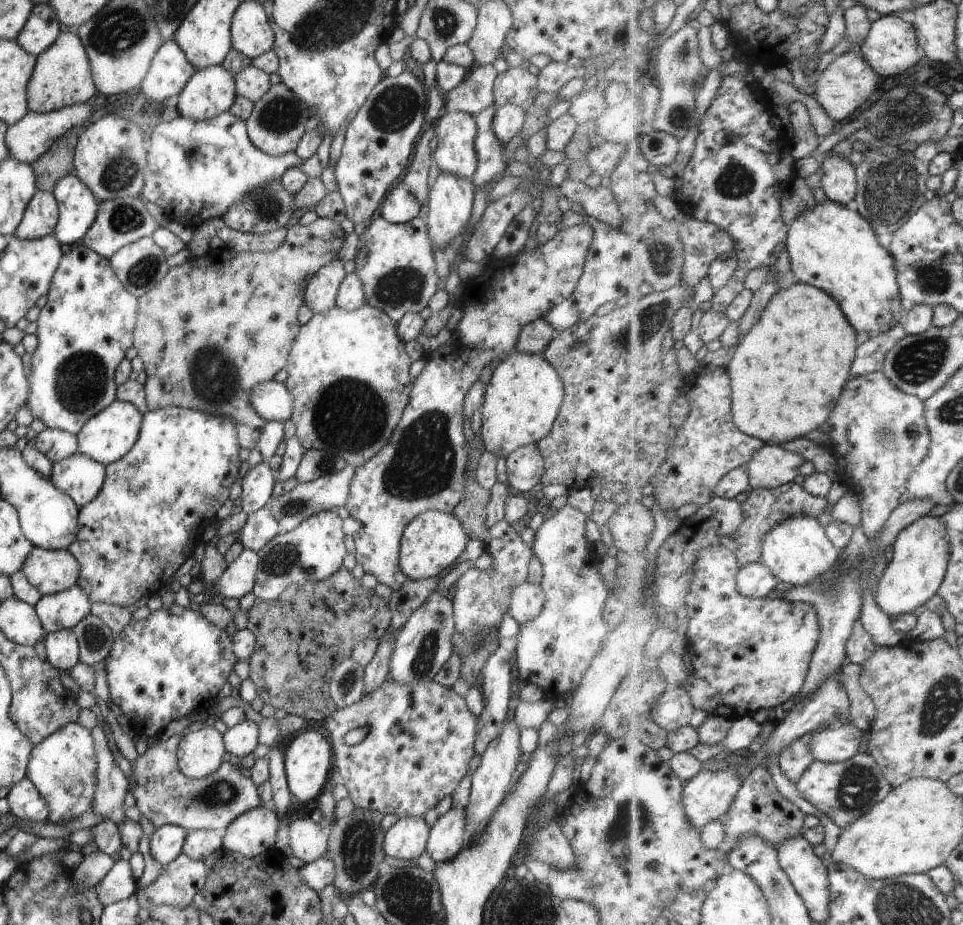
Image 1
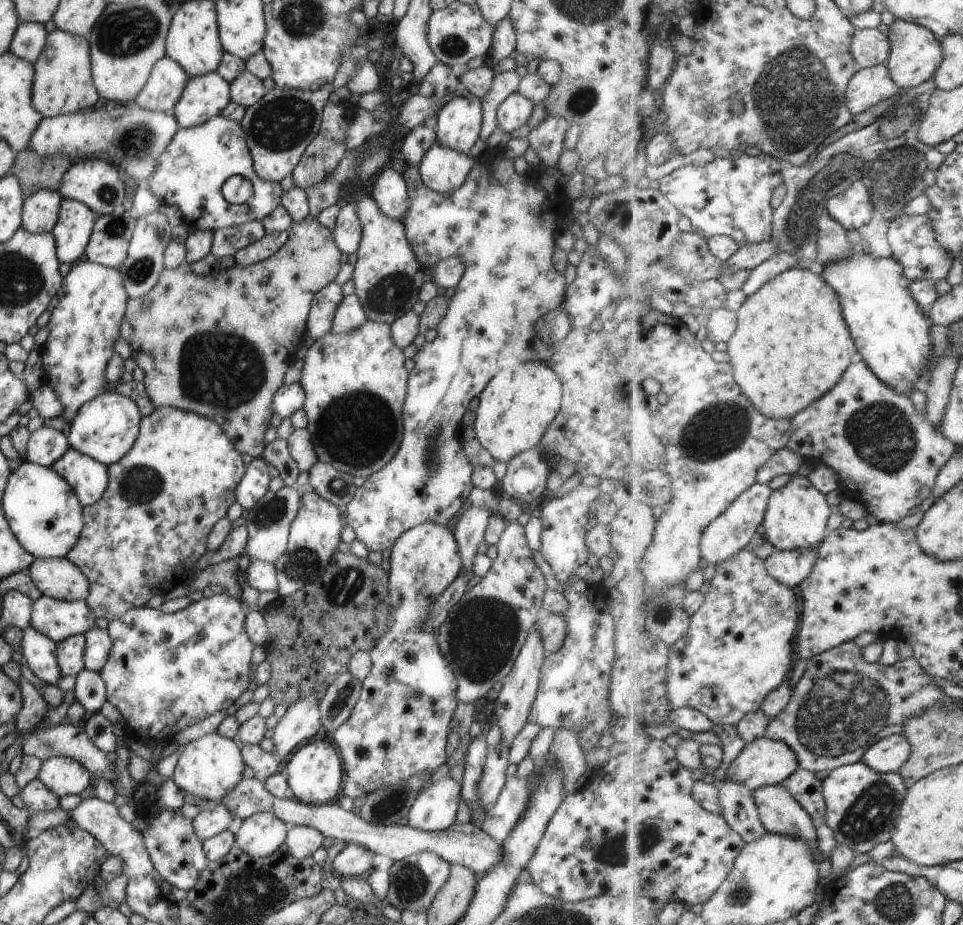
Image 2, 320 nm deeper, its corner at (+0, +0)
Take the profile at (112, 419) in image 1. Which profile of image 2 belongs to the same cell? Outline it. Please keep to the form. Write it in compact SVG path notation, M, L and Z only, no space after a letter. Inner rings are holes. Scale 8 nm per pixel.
M112 390L105 391L87 400L77 410L68 424L66 438L70 448L107 467L118 462L131 449L138 436L141 418L133 400Z

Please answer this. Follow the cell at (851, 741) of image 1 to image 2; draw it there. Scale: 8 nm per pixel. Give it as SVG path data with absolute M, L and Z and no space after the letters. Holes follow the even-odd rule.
M892 735L875 742L863 756L871 770L879 773L899 773L901 766L911 758L911 744L901 735Z

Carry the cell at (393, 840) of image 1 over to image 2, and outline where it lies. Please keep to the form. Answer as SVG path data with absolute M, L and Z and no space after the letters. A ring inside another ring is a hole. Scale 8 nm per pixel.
M444 777L431 781L413 800L407 826L423 831L441 831L454 824L461 781Z

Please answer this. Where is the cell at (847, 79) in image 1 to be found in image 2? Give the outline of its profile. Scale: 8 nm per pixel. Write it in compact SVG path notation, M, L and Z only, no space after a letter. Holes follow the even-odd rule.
M885 65L859 68L847 88L847 108L857 116L879 102L897 98L902 90L891 80L891 72Z

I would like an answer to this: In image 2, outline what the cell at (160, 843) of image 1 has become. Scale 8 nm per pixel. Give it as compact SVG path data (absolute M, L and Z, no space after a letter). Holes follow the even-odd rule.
M216 804L210 809L204 808L191 819L191 828L195 838L199 838L199 842L203 842L226 830L227 826L233 822L231 812L223 806L223 804Z

